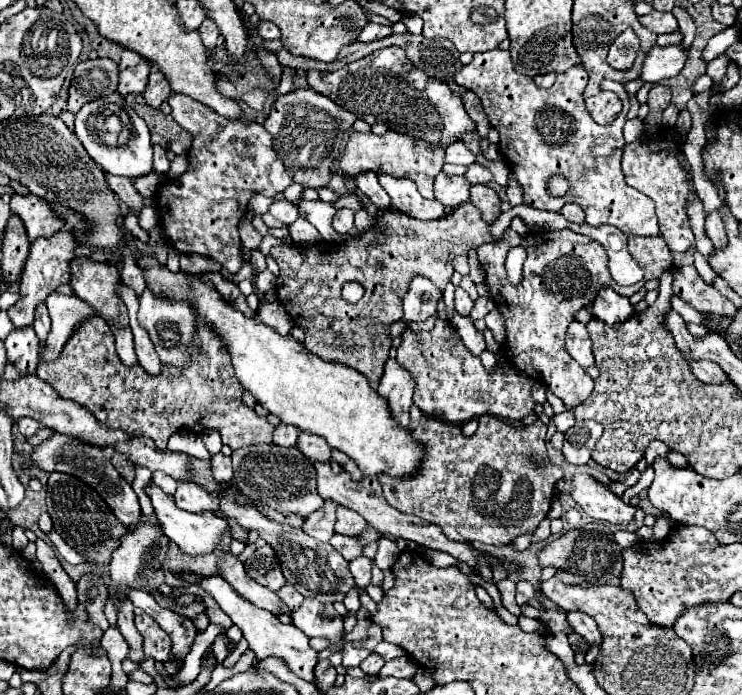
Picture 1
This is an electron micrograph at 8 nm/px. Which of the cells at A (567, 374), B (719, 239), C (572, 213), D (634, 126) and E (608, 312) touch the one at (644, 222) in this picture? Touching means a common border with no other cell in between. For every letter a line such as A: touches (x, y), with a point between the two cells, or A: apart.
A: touches (643, 235)
B: apart
C: touches (576, 204)
D: touches (622, 133)
E: apart

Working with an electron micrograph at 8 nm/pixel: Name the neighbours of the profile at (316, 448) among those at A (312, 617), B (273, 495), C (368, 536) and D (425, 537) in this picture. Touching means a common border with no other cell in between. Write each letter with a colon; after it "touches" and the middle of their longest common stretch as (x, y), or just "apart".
A: apart
B: touches (302, 453)
C: apart
D: touches (320, 461)

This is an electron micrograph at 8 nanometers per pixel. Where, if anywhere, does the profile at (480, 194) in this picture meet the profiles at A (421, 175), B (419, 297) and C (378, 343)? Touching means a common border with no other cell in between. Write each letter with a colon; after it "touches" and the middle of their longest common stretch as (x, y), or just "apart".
A: apart
B: apart
C: touches (481, 212)

